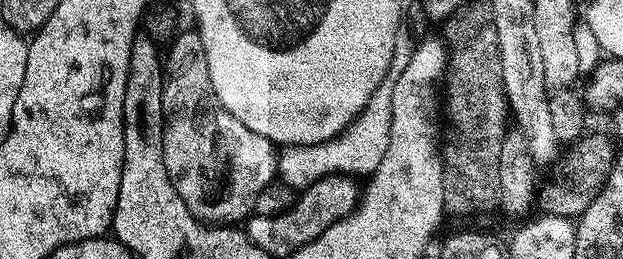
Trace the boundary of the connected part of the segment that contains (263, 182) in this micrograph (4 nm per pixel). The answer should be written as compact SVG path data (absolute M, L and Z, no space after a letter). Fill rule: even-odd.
M195 29L181 30L166 51L162 153L178 197L186 201L192 215L209 225L247 220L258 193L278 175L278 155L272 142L246 129L218 101L210 85L200 32Z

